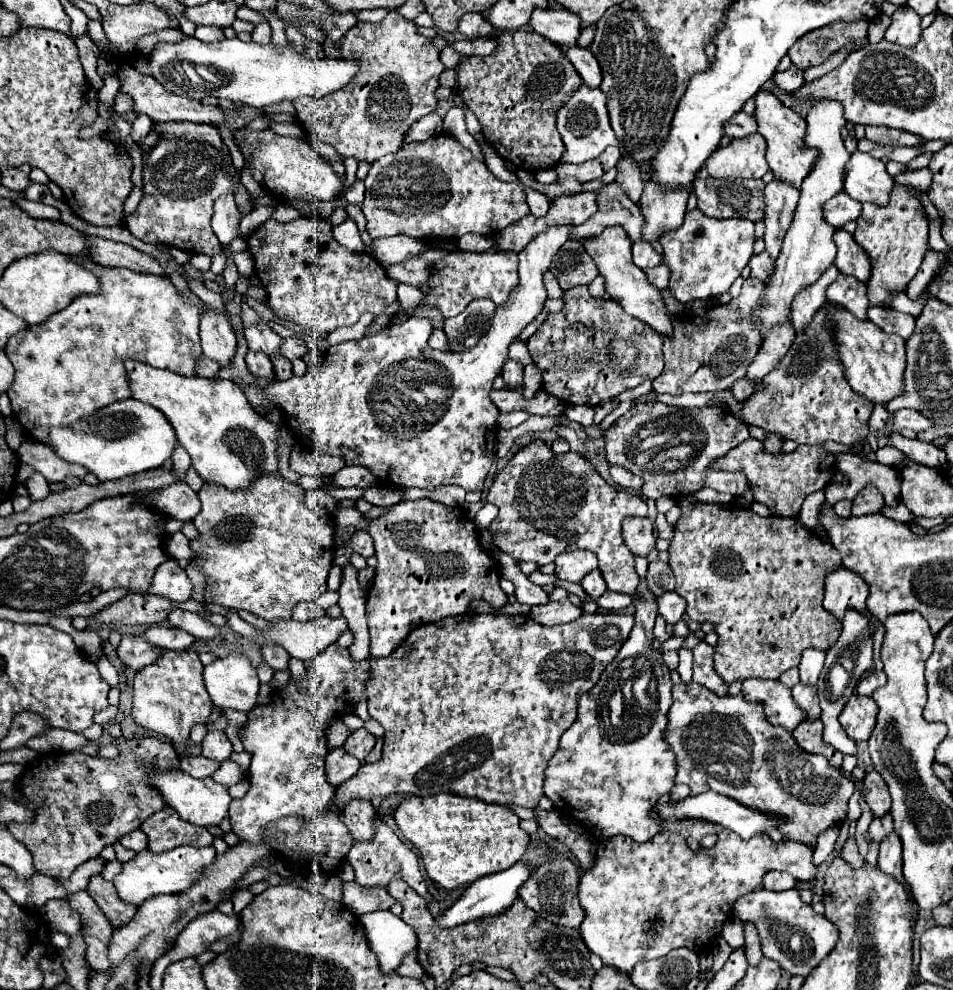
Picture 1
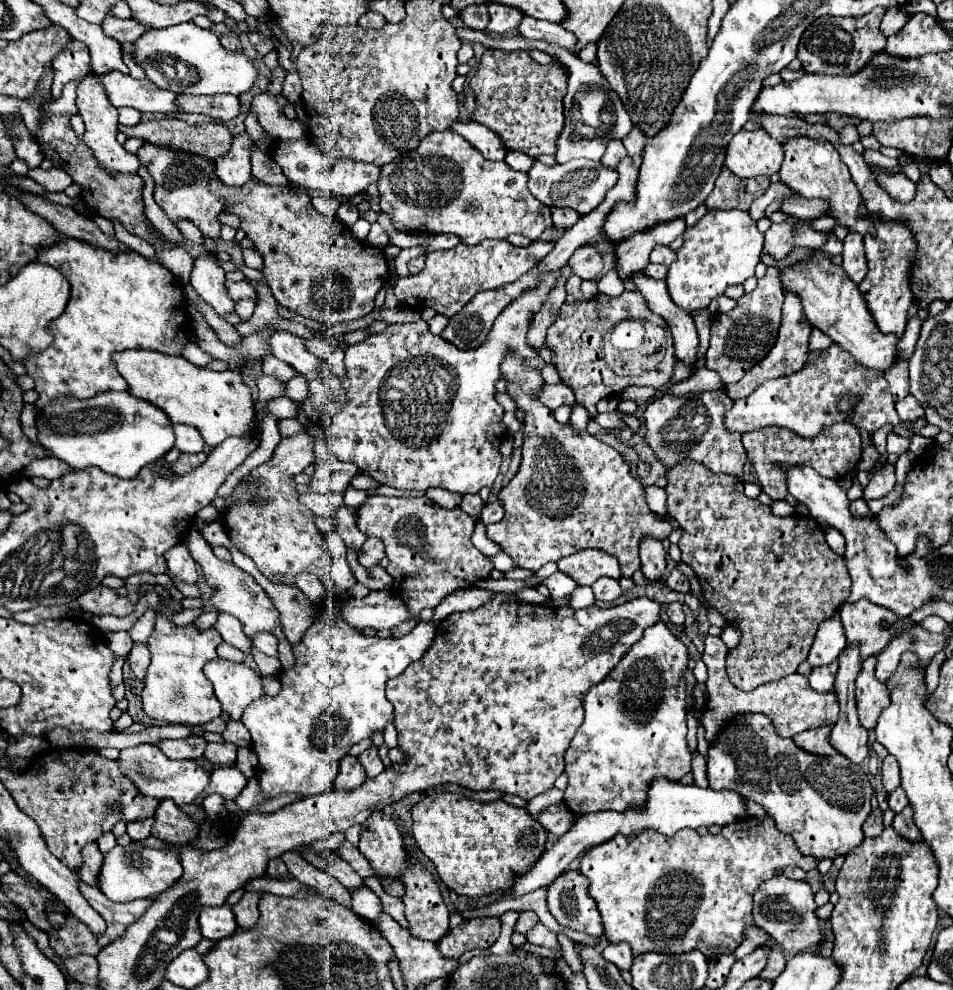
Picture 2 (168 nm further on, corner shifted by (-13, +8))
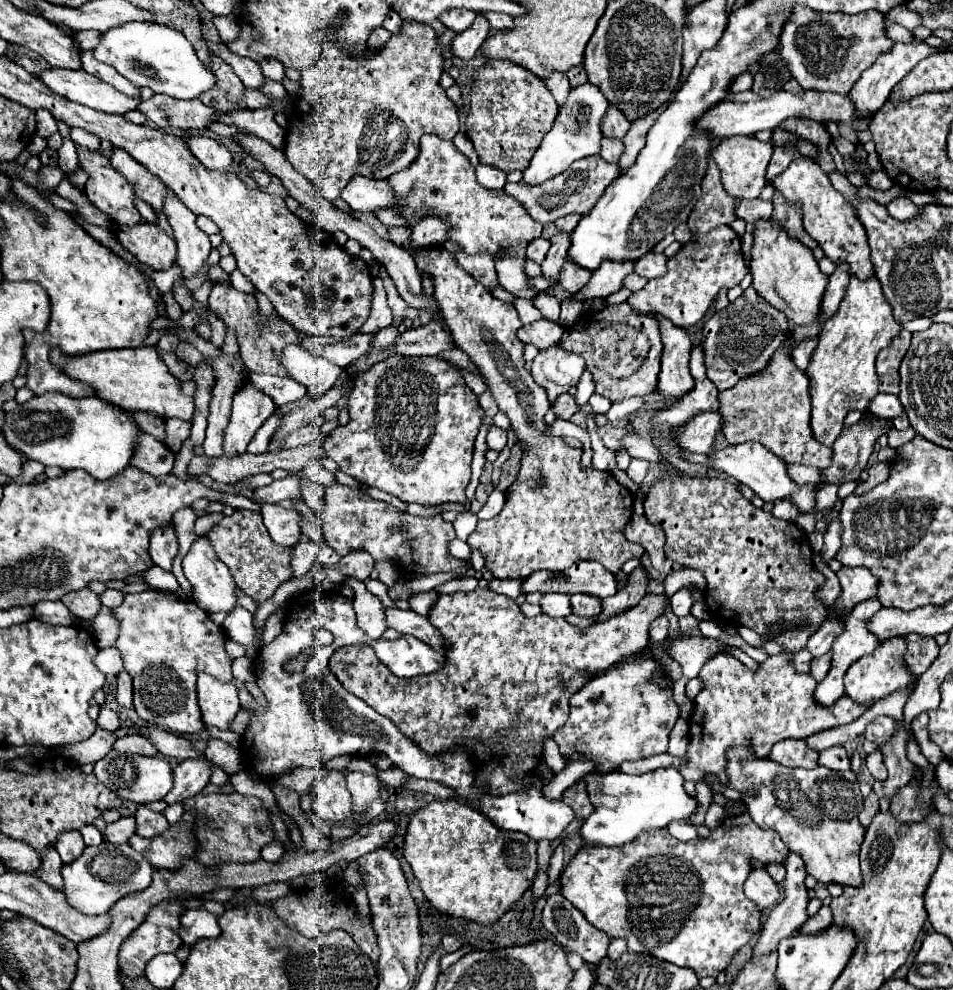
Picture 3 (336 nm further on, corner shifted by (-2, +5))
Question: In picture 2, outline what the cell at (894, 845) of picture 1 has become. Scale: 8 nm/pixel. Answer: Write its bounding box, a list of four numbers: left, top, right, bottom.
[892,805,922,843]

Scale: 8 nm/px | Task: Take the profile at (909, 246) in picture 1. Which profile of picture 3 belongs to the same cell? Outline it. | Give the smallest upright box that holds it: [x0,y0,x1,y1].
[805,276,901,446]

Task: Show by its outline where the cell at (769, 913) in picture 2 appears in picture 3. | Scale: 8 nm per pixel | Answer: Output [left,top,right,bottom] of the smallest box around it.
[745,868,781,910]

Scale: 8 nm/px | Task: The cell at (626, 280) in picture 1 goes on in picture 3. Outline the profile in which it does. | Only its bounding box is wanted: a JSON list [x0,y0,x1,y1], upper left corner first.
[657,318,693,398]

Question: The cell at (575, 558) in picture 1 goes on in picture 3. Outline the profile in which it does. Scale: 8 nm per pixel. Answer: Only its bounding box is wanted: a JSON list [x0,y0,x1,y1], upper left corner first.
[521,562,617,600]

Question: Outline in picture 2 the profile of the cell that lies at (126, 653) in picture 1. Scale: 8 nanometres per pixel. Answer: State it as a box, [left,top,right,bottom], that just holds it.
[130,643,150,681]

